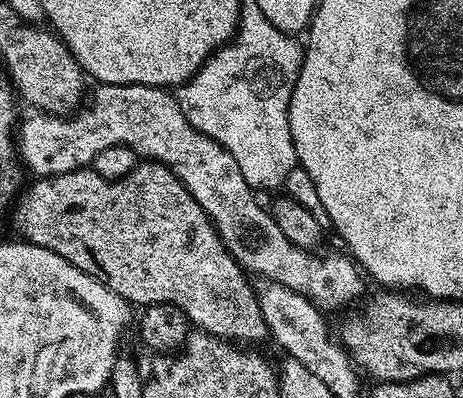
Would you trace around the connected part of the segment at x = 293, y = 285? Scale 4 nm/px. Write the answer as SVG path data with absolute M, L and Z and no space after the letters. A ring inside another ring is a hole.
M100 84L98 88L99 90L92 95L91 102L89 97L82 108L70 115L35 115L39 117L27 117L24 121L22 118L18 122L17 153L26 168L28 165L39 177L56 177L58 173L88 168L94 157L107 147L125 144L140 158L168 165L179 176L183 186L191 192L193 199L197 199L197 203L201 203L201 207L211 218L227 250L235 256L240 267L248 274L256 273L257 276L264 277L262 279L264 282L289 287L294 293L309 298L323 311L328 311L327 309L333 308L334 305L343 305L346 301L358 302L364 296L364 274L346 252L323 253L302 249L300 245L285 239L285 231L277 227L277 223L264 206L263 209L259 206L259 201L255 198L258 197L256 190L252 189L249 183L245 183L245 175L241 175L237 159L233 159L233 155L229 155L229 151L221 147L221 143L197 131L197 127L193 127L193 123L185 119L181 107L175 101L174 92L157 85Z

